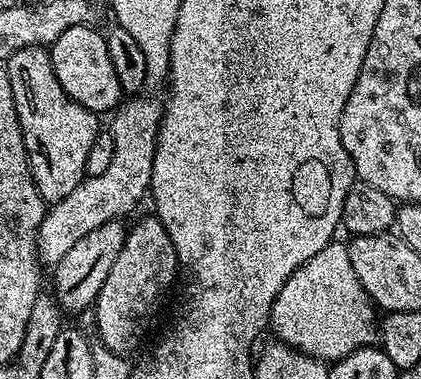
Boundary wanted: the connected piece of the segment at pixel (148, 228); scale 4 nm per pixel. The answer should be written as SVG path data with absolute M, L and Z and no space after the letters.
M156 217L142 219L127 230L126 240L120 249L120 257L108 273L108 281L100 289L92 308L94 319L98 322L101 344L118 355L126 355L138 347L138 342L149 329L149 319L162 307L166 290L174 283L174 274L179 274L176 249L168 229Z

